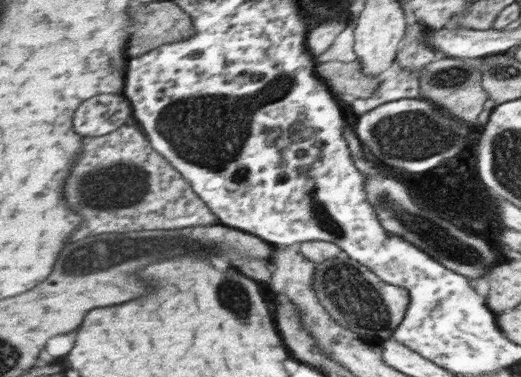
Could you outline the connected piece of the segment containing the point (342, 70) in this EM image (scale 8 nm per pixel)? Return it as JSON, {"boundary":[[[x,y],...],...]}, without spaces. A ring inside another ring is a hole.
{"boundary":[[[354,60],[349,63],[342,61],[328,61],[318,65],[318,72],[321,74],[326,84],[330,84],[335,95],[350,96],[352,100],[357,98],[368,98],[374,94],[378,85],[382,82],[381,77],[366,76],[366,72],[362,69],[360,60]]]}

